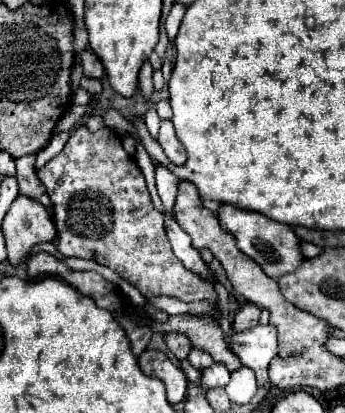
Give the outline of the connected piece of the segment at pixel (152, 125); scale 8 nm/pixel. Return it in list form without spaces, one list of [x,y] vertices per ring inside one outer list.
[[[148,110],[146,112],[146,116],[144,116],[144,120],[146,120],[146,126],[148,126],[148,132],[154,136],[154,138],[158,138],[158,128],[160,128],[160,118],[158,118],[158,114],[156,114],[156,110]]]

